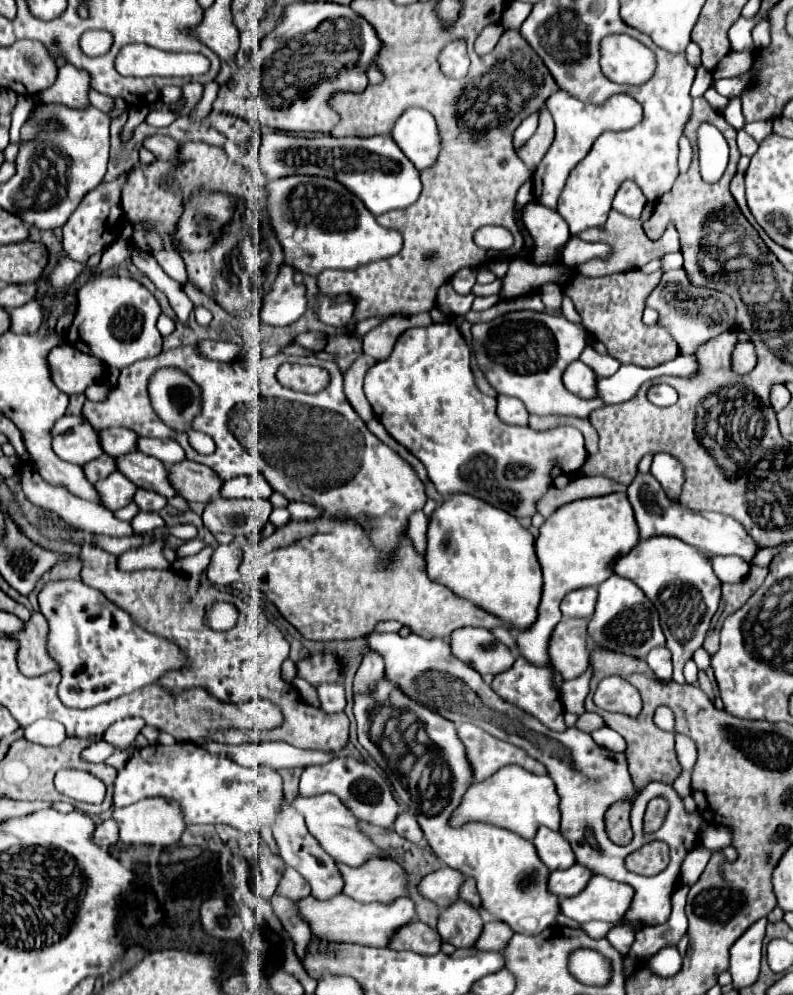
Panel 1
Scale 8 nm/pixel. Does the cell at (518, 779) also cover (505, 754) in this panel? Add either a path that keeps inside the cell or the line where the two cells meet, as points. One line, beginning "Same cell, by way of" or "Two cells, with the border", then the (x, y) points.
Two cells, with the border (474, 781), (482, 782), (489, 779), (489, 776), (498, 772), (501, 768), (510, 765), (520, 766), (539, 776), (548, 775)

